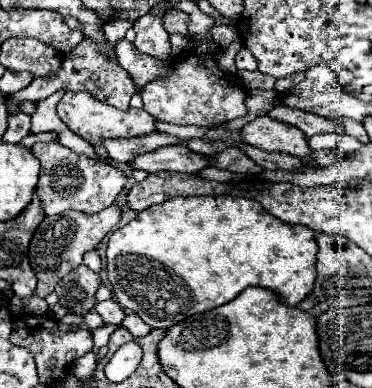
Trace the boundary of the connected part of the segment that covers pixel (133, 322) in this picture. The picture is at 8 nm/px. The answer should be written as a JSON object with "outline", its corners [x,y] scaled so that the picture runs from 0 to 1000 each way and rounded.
{"outline":[[[339,809],[339,820],[328,825],[328,840],[344,845],[360,871],[382,871],[409,851],[398,835],[382,830],[382,820],[366,820],[366,809]]]}

